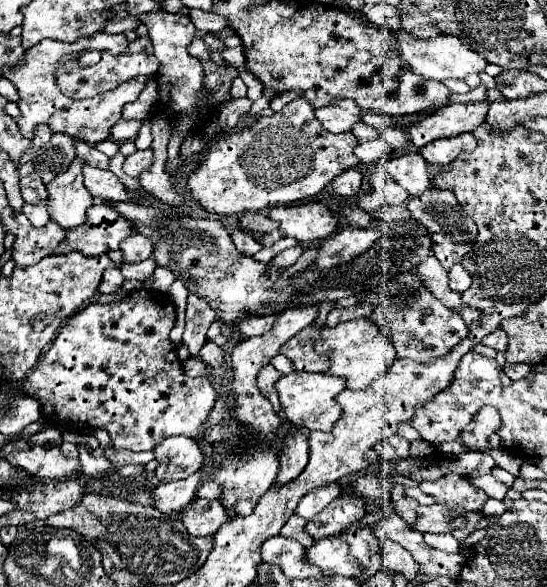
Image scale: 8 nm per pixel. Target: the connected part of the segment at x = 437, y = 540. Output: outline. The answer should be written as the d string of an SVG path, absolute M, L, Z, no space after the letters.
M424 534L424 540L428 546L438 548L438 550L452 552L452 554L460 552L460 542L456 542L456 538L450 534Z

